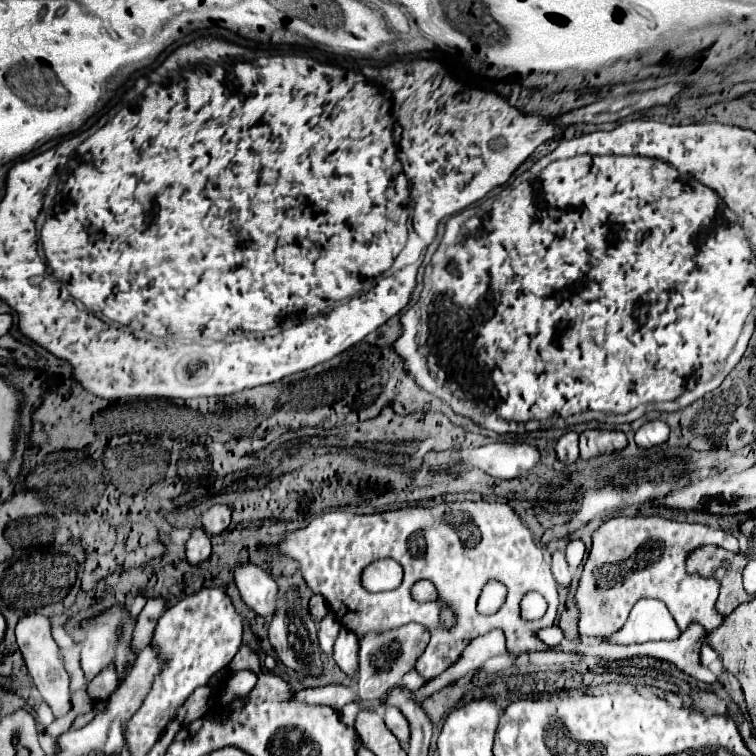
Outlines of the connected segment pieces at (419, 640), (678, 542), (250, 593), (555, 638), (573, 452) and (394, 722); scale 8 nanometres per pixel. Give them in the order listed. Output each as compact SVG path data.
M406 624L402 628L370 634L366 640L360 640L360 668L358 668L358 694L364 698L374 698L374 694L384 694L394 686L408 670L414 668L414 660L424 652L430 636L426 636L426 626Z
M616 516L602 524L592 538L592 550L586 560L576 602L580 608L580 634L586 638L606 640L618 632L628 610L640 598L662 600L680 628L688 628L692 622L700 622L704 628L718 628L722 616L714 604L720 584L714 578L700 578L686 572L688 554L704 544L718 544L726 550L740 552L734 534L702 524L688 524L668 520L664 516Z
M254 564L238 566L236 572L236 586L242 594L242 600L248 608L252 608L258 616L272 618L276 614L278 604L278 586L274 578Z
M550 626L550 628L544 628L540 632L540 636L546 640L546 644L550 646L558 646L562 640L564 640L564 632L560 626Z
M566 432L556 444L556 458L558 458L558 462L572 466L572 464L578 462L578 456L580 456L578 434L576 432Z
M388 710L386 712L386 726L390 728L392 734L396 734L396 738L400 742L410 740L410 726L408 726L408 720L404 718L404 714L400 710Z

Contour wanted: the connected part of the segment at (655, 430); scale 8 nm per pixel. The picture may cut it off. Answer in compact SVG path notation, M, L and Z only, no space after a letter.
M652 420L652 422L646 422L638 432L636 432L636 444L640 450L650 450L650 448L656 448L660 444L664 444L668 440L668 424L662 422L662 420Z

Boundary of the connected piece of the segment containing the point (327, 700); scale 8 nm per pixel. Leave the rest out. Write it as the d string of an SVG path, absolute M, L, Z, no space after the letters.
M329 684L316 688L303 689L294 694L294 698L308 704L323 704L340 711L346 704L359 701L351 694L349 687Z

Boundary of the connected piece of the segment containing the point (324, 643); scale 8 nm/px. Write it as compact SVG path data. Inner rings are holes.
M330 612L318 626L318 638L320 638L320 648L324 654L332 654L332 648L334 648L334 642L336 642L336 636L340 632L340 624L338 620L334 620L334 614Z

